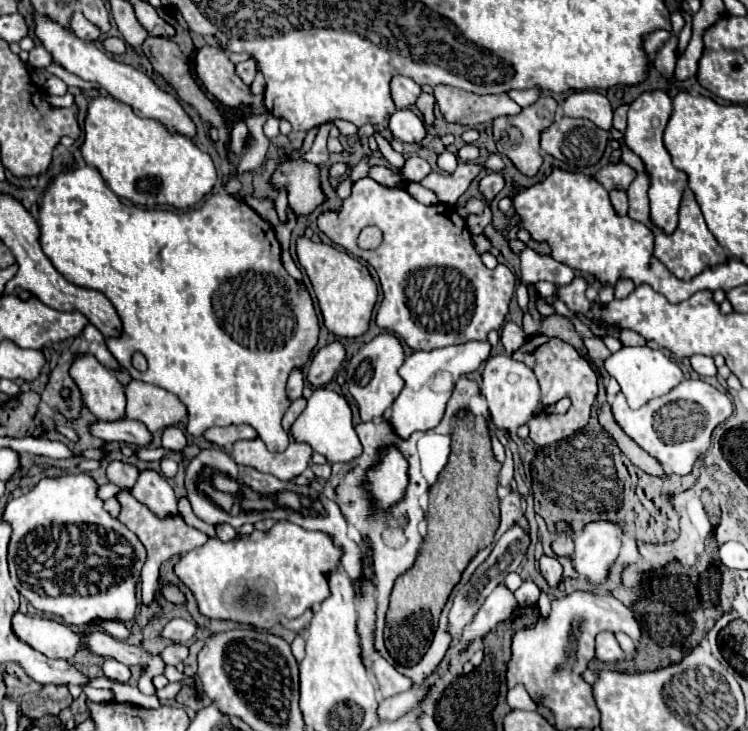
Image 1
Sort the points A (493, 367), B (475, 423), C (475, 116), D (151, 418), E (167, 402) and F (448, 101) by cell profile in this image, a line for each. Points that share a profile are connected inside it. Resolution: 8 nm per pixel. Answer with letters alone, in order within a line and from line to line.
A
B
C F
D E

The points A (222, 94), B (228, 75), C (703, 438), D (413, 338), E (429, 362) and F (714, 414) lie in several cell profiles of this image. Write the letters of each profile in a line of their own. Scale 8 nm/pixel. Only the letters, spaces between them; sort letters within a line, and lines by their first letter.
A B
C F
D
E

